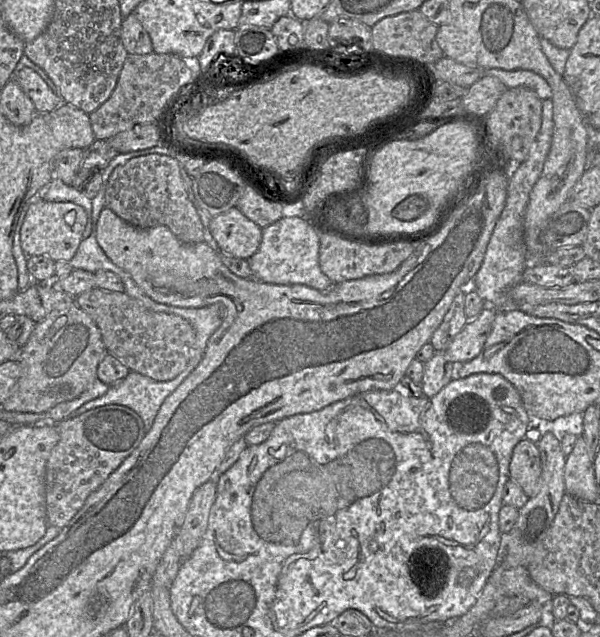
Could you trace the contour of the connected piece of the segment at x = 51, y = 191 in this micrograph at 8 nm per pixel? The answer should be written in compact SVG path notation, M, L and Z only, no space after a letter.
M53 178L49 186L44 186L37 198L42 198L51 202L72 202L84 208L87 213L87 224L82 234L82 240L87 239L92 229L92 199L88 198L82 189L76 189L65 184L59 178Z

